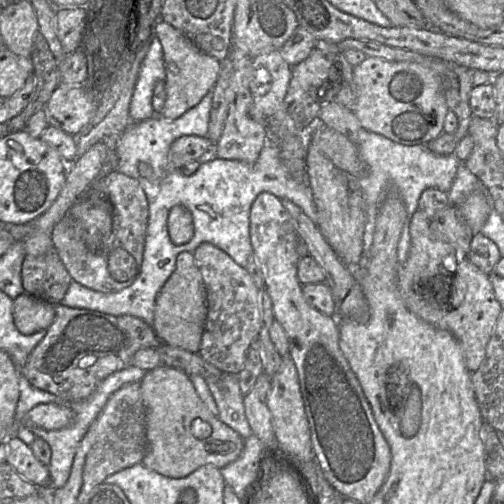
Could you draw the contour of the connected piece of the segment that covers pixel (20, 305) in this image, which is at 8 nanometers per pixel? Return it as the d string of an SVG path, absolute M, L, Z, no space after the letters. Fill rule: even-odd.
M23 293L13 300L13 318L18 331L23 335L47 330L55 318L55 306Z

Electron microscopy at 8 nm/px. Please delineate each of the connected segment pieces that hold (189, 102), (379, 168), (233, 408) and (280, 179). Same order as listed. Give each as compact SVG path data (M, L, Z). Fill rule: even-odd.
M162 19L154 25L154 33L162 46L166 74L165 104L162 111L154 116L175 119L197 105L208 91L214 88L220 74L221 62L202 52L182 32Z
M362 129L357 140L359 154L367 165L367 173L358 177L358 186L367 207L369 222L364 233L365 255L371 245L377 213L390 192L395 192L403 201L406 208L406 218L397 244L397 260L404 263L410 248L410 222L418 209L418 201L422 192L428 188L435 188L448 192L455 179L461 161L452 153L438 155L427 145L404 145L394 142L380 134Z
M222 373L219 377L205 379L205 382L216 403L219 420L244 440L250 437L253 432L245 415L238 374Z
M268 139L261 150L257 161L253 164L238 160L222 159L215 156L215 153L203 158L203 162L196 172L190 176L182 173L181 169L174 168L168 162L168 169L157 168L152 171L149 164L140 163L136 168L135 175L129 177L136 179L144 190L149 204L149 219L146 231L146 242L143 254L143 261L140 273L133 284L118 292L105 293L90 289L75 280L72 280L61 304L71 308L84 308L93 311L102 312L114 316L131 315L140 318L148 325L153 324L156 296L167 279L174 272L177 256L188 251L194 253L198 245L203 242L209 242L224 252L226 252L238 265L246 268L248 259L253 254L253 248L250 239L250 211L257 196L263 192L268 192L279 199L286 199L297 206L315 223L318 221L318 214L310 187L307 173L293 174L280 157L279 148L275 143L268 142ZM175 205L187 207L193 217L194 235L191 240L185 244L177 245L172 242L168 232L168 215L171 208Z

